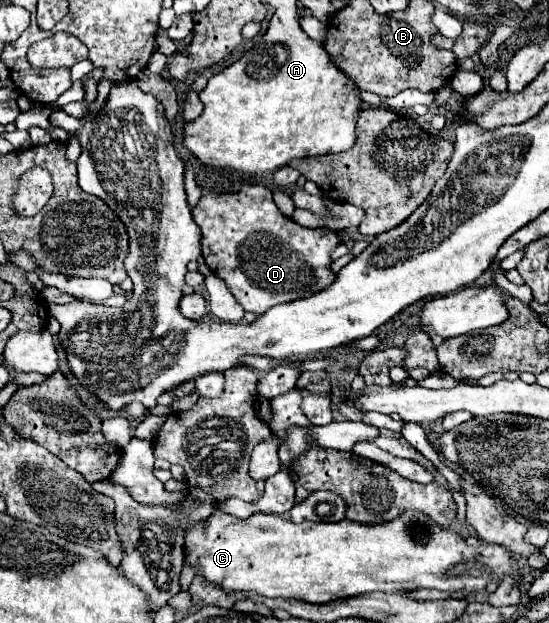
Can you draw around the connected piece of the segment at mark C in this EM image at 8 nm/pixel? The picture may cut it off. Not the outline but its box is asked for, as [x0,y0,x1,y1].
[184,508,520,604]

